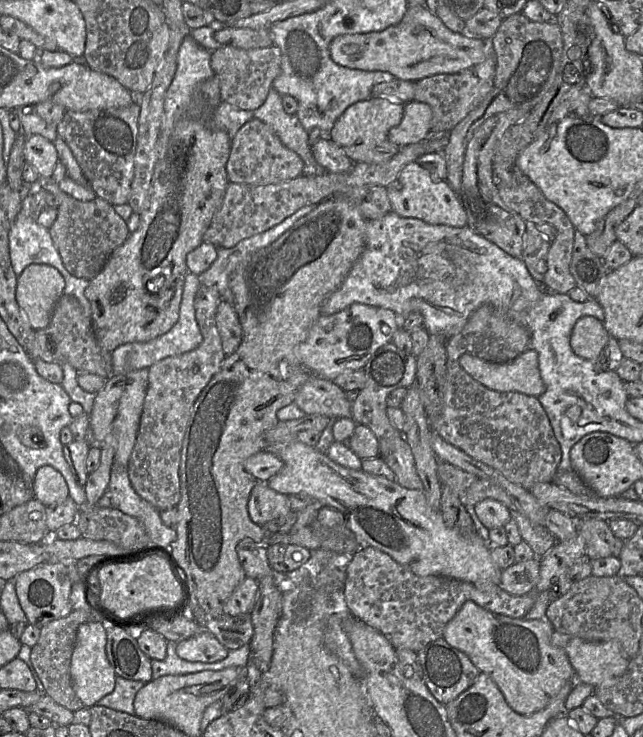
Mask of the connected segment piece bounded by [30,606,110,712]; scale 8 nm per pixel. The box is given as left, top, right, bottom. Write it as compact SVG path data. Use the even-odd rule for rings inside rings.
M90 606L87 610L73 610L68 616L53 620L40 627L40 636L37 643L31 647L30 659L44 686L44 693L56 703L75 712L84 704L74 691L70 673L71 659L74 651L77 630L80 625L99 621L110 626L107 617L96 607Z

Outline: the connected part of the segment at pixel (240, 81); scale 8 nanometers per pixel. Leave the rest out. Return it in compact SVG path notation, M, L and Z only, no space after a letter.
M275 45L249 50L222 46L212 52L211 68L219 79L222 101L243 110L255 110L265 102L281 72L281 51Z

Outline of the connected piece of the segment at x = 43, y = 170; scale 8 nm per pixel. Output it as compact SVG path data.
M34 134L26 139L24 157L42 177L51 177L59 161L54 143L39 134Z

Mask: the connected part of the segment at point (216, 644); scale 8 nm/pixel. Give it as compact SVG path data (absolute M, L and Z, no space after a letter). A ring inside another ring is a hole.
M207 631L178 642L176 653L190 662L215 663L225 659L229 650Z

